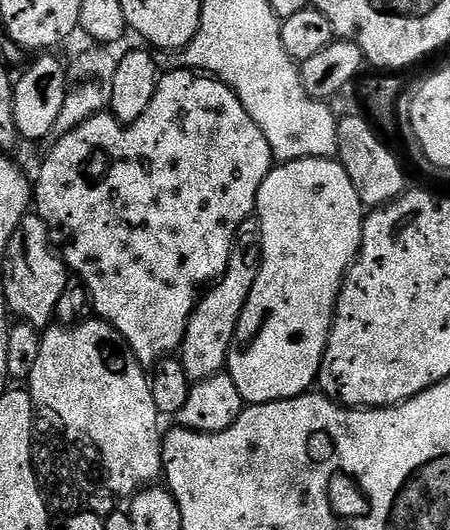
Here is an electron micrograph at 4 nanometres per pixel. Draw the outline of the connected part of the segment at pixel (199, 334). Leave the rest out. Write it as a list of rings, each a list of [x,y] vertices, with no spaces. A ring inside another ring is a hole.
[[[260,231],[238,232],[236,240],[233,241],[233,249],[225,273],[198,299],[187,322],[185,337],[179,349],[179,359],[189,381],[206,380],[226,371],[229,351],[233,345],[235,330],[239,326],[241,311],[243,306],[247,306],[247,298],[251,298],[251,286],[255,286],[255,278],[259,278],[260,269]]]

